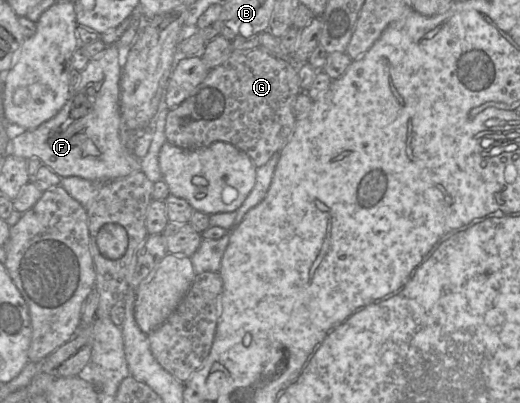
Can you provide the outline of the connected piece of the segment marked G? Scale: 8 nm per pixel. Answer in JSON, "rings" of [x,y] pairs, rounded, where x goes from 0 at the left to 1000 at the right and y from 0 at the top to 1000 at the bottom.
{"rings":[[[500,117],[450,124],[363,241],[323,275],[319,352],[350,370],[437,352],[473,380],[492,414],[508,409],[527,382],[540,382],[565,330],[565,253],[579,226],[573,164],[523,141]]]}

